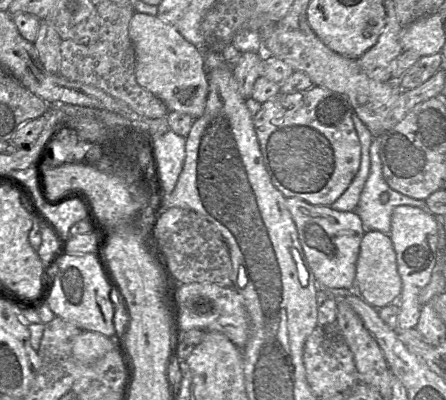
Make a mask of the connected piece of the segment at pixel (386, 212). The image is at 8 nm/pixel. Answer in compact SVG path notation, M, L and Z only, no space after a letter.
M379 140L370 145L370 169L361 193L356 213L365 232L379 231L389 234L394 208L401 205L418 207L428 211L425 200L417 200L394 191L385 181L380 158Z

